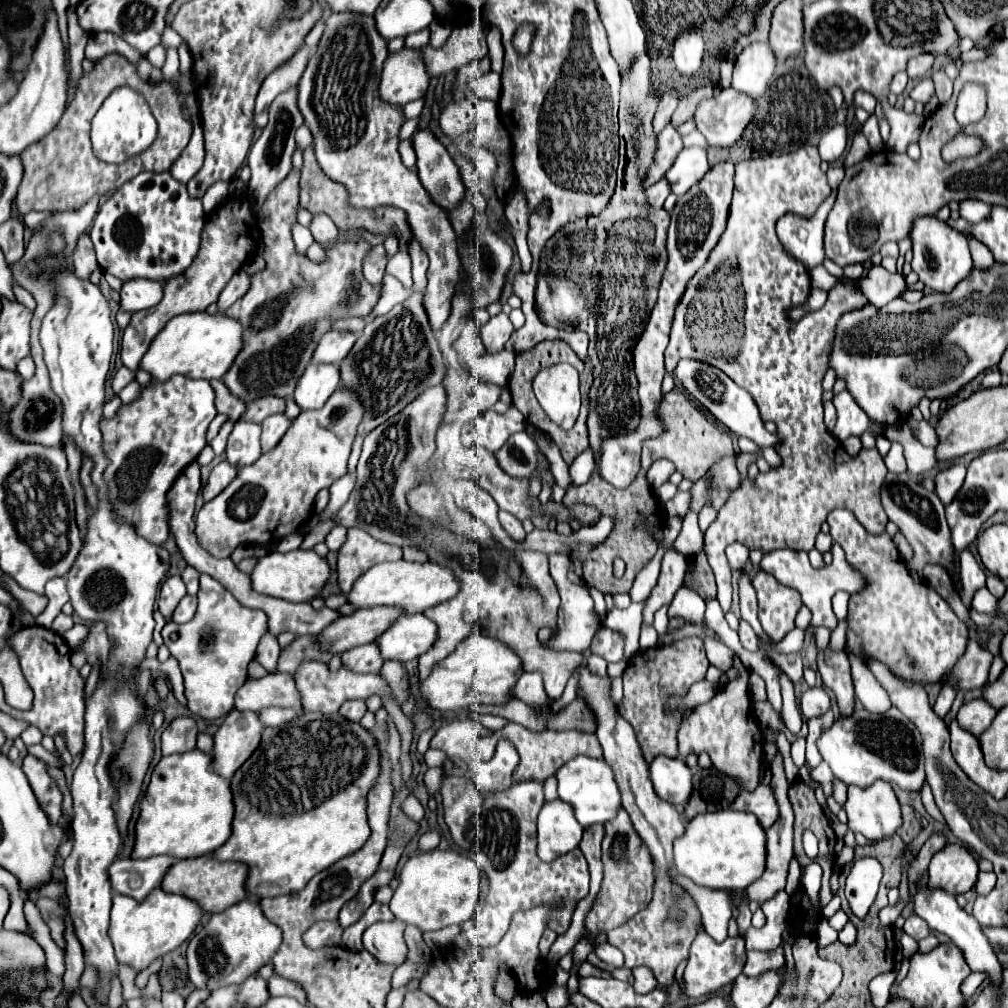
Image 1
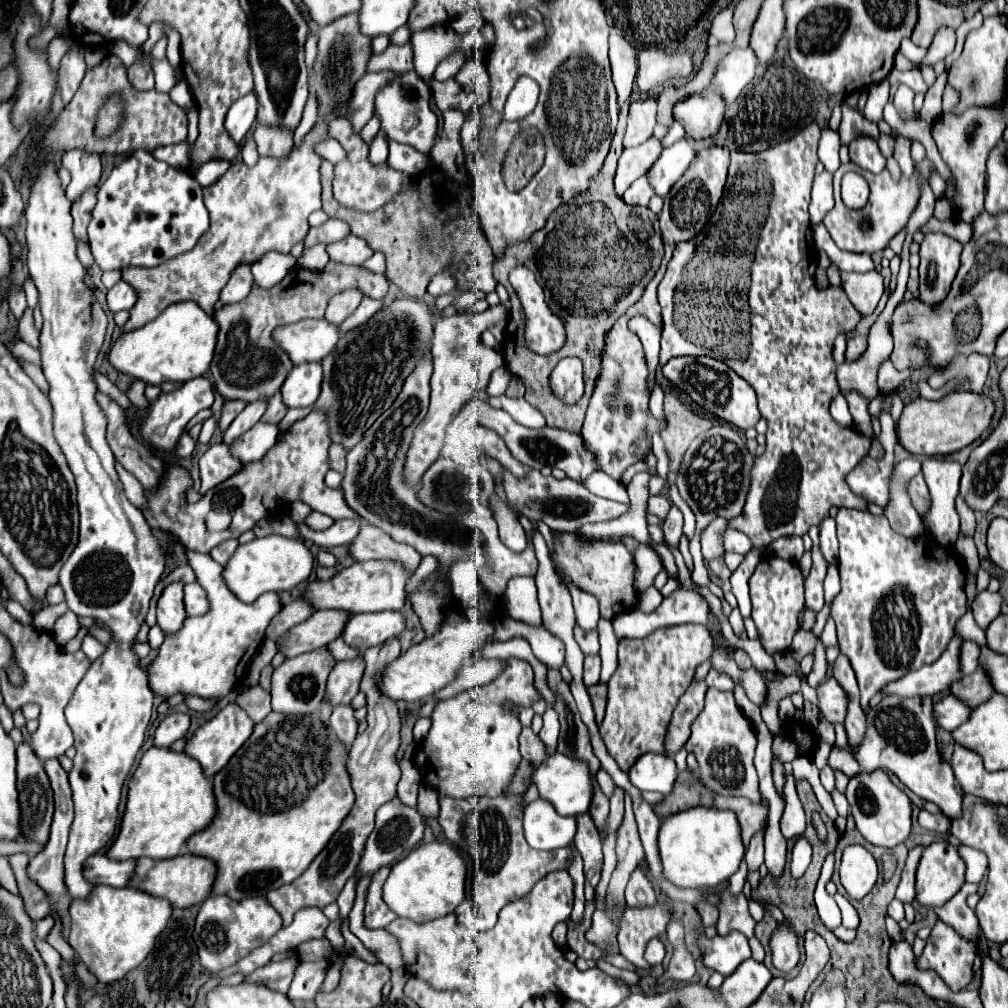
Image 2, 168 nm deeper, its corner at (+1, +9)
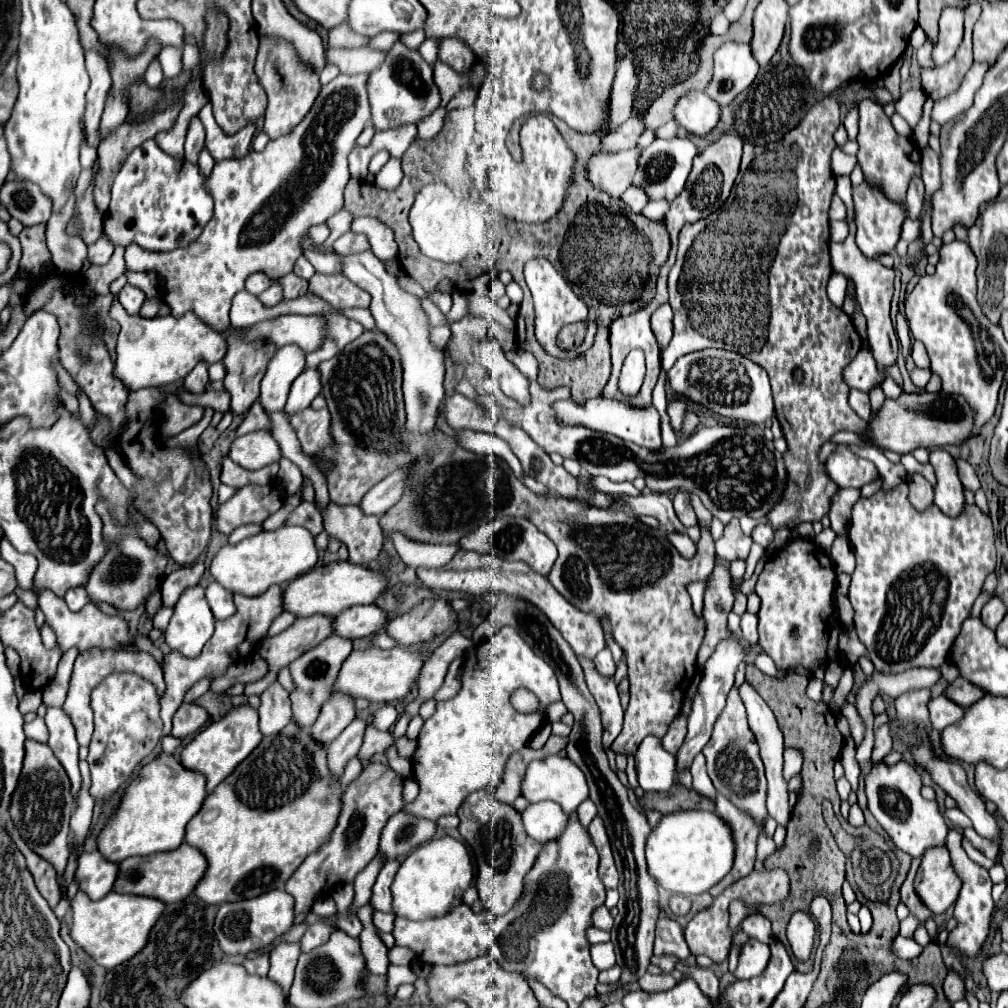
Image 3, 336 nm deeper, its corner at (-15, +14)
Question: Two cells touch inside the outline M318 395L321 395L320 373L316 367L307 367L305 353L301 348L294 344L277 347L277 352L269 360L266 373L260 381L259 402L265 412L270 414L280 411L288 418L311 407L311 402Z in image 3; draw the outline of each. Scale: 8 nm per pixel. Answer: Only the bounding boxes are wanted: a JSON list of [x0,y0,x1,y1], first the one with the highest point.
[[259,344,307,413],[284,367,321,418]]

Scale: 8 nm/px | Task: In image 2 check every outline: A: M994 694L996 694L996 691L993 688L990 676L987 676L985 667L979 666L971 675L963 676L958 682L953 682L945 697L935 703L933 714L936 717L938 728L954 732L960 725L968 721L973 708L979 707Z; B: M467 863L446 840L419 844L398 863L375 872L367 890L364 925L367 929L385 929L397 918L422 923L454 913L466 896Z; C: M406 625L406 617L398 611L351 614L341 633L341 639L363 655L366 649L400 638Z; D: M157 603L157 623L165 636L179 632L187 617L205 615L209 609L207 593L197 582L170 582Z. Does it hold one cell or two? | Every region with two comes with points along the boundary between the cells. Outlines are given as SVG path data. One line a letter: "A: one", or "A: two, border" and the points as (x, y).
A: two, border (949, 692), (958, 696), (972, 708)
B: two, border (391, 867), (382, 885), (381, 897), (397, 917)
C: one
D: two, border (183, 584), (182, 601), (187, 616)

